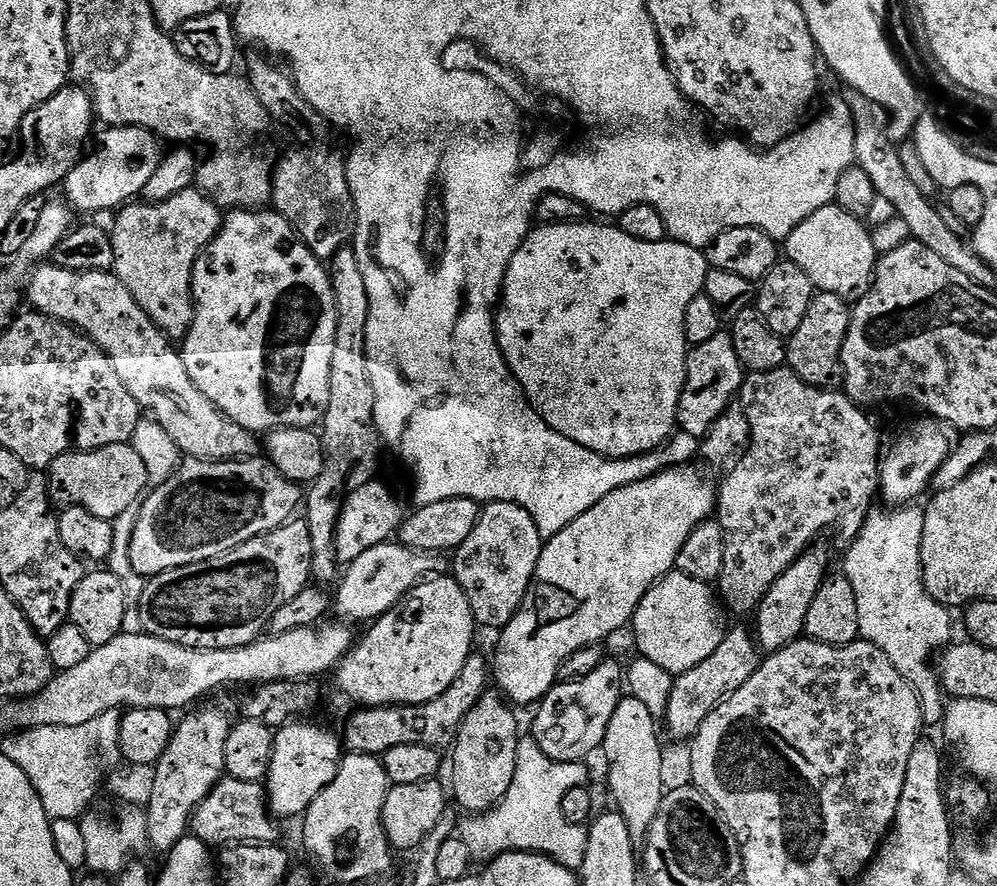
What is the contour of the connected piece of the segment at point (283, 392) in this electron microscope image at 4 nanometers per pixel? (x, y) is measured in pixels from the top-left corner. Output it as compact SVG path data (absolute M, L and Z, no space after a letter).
M232 210L223 217L220 232L209 244L200 261L194 266L192 275L193 310L190 317L192 325L188 328L188 337L182 344L182 355L186 374L238 426L248 429L253 434L269 434L275 428L311 428L323 421L328 415L330 406L330 364L334 362L334 334L336 333L336 303L332 289L332 277L329 269L302 242L294 226L285 216L275 210Z

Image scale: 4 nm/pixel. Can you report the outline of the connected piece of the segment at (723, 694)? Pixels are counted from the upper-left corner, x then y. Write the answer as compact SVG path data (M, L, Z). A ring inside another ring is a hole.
M736 628L725 635L722 646L704 664L694 670L675 677L666 721L668 728L680 740L691 741L704 725L705 718L711 714L732 693L737 692L752 675L760 669L762 652L758 647L753 633L744 628Z

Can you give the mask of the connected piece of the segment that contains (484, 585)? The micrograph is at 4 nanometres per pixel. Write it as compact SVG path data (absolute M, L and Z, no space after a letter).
M496 502L494 504L487 505L480 513L480 521L478 526L474 530L474 534L470 534L470 538L466 538L466 542L455 553L454 559L456 559L456 573L454 573L454 579L456 583L462 586L462 590L466 594L466 598L470 602L470 610L472 616L475 618L477 625L483 626L484 624L488 628L496 628L495 630L503 630L512 619L518 615L521 608L524 607L526 601L529 599L532 591L532 586L536 578L536 567L540 561L540 555L544 552L546 540L541 536L538 526L534 522L534 518L526 510L522 510L522 506L517 504L511 504L510 502Z

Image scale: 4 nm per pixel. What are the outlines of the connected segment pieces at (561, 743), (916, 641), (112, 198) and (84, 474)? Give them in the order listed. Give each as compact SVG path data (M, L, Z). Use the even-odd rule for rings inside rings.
M612 658L605 659L588 676L557 683L535 709L536 725L533 726L531 735L538 742L542 754L563 764L579 764L587 761L591 752L599 753L604 747L614 710L625 692L625 665L615 664Z
M916 506L873 507L862 535L855 541L852 553L844 560L843 575L854 586L858 598L858 616L860 636L868 640L878 650L882 650L902 678L914 686L920 699L924 727L939 729L944 722L946 693L937 669L928 659L949 647L952 636L953 613L933 598L924 588L924 571L922 570L922 532L924 530L924 512Z
M108 126L103 131L100 145L76 163L76 169L62 185L62 191L68 195L67 203L77 213L95 214L98 211L116 210L135 201L143 193L146 182L154 178L154 170L158 170L162 159L161 141L145 128Z
M131 443L106 446L93 452L67 452L52 463L50 475L50 492L57 501L65 500L65 505L85 508L90 514L98 514L98 518L110 521L131 509L149 487L146 464Z

